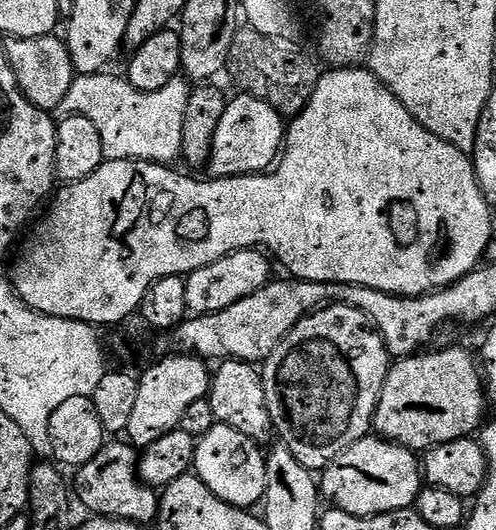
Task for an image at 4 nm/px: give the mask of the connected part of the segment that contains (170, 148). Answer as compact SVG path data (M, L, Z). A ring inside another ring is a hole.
M110 72L100 74L78 75L72 82L67 96L56 109L58 115L82 115L89 119L98 129L103 140L106 161L115 159L135 159L144 162L172 163L180 157L183 138L183 118L186 115L187 100L193 89L189 80L182 75L173 77L164 88L157 92L143 93L131 85L124 77L115 78Z

